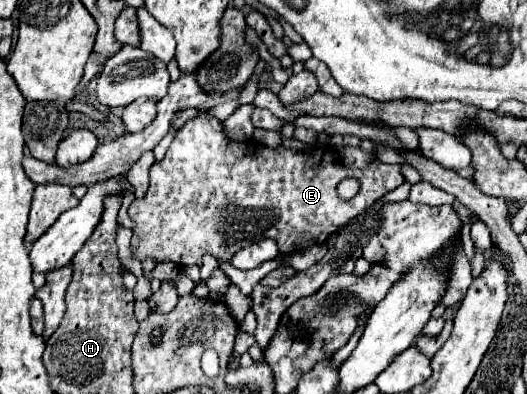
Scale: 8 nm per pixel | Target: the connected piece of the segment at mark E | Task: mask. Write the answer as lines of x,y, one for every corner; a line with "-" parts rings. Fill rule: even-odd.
201,111
201,115
193,119
193,123
185,123
185,127
175,135
165,159
151,167
151,183
147,195
133,201
129,207
129,217
137,223
137,227
133,229
131,245
139,261
151,257
157,263
173,261
181,267
201,265
201,257
207,251
211,251
217,259
229,261
241,247
259,243
267,237
277,241
283,255
307,249
317,243
323,245
345,223
357,217
357,213
404,182
399,164
381,163
375,157
365,169
343,167
339,153
335,153
327,143
319,145
319,151
313,149
305,155
299,149
289,149
283,145
273,148
252,140
233,141
221,129
223,127
217,119
209,119
207,111
-
345,177
355,177
359,181
359,191
349,201
341,199
337,193
337,185

